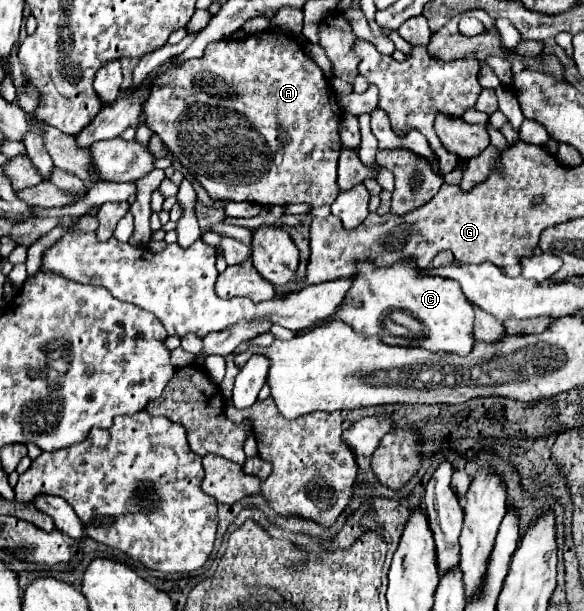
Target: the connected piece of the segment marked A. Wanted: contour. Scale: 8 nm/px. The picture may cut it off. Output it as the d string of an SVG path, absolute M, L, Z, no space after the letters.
M274 30L252 34L248 40L224 38L208 44L204 56L186 60L182 66L164 62L152 80L150 98L144 102L146 124L212 198L260 206L306 202L316 208L332 204L340 194L336 164L342 148L338 134L342 110L324 72L304 54L296 38L278 36Z

